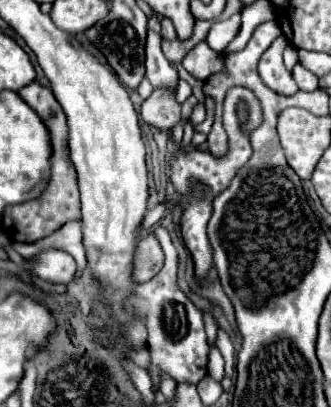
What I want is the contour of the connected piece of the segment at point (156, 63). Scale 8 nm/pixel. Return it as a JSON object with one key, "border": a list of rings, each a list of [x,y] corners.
{"border":[[[148,30],[148,40],[146,40],[146,78],[152,82],[154,88],[158,86],[170,86],[176,88],[178,84],[178,72],[166,56],[160,50],[162,36],[154,30]]]}

